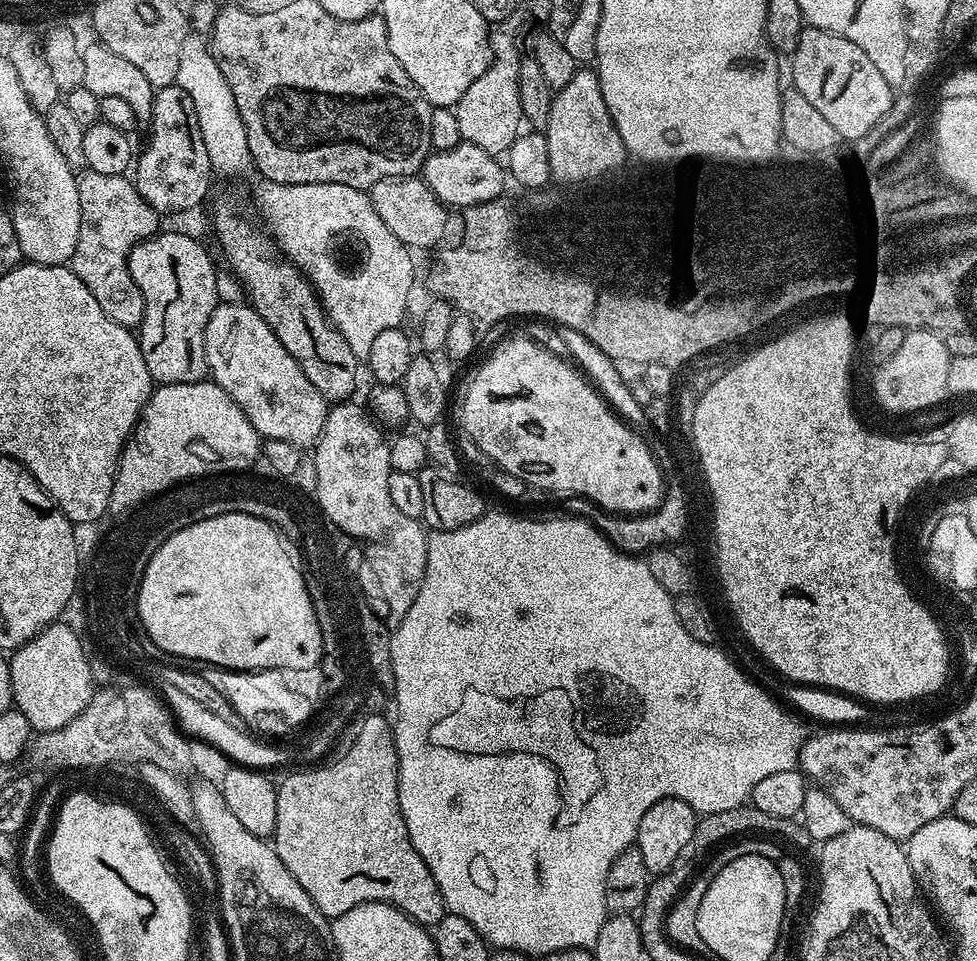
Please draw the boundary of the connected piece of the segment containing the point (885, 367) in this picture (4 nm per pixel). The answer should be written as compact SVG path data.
M919 328L916 331L907 331L902 348L894 353L888 361L882 361L875 369L872 376L872 392L876 400L888 412L921 413L927 409L935 409L943 405L943 400L950 396L948 383L950 382L950 370L953 357L948 352L945 337L939 332L929 331L927 328Z

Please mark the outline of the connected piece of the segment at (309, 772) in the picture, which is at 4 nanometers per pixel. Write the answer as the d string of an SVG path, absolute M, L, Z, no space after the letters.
M366 719L355 733L356 741L345 756L333 764L321 763L321 768L308 768L305 772L292 772L276 789L276 830L274 847L278 858L294 874L298 886L310 894L314 906L323 916L335 918L354 910L359 904L393 904L414 922L435 926L444 915L444 899L430 874L430 866L422 862L422 854L414 850L406 822L402 818L398 798L398 751L390 754L388 729L382 722Z

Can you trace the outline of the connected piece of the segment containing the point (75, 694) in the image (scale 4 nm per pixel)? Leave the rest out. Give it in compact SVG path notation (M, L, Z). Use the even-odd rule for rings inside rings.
M57 622L43 628L33 640L11 653L8 669L12 683L12 703L19 712L26 714L26 722L30 722L33 733L53 732L74 722L74 718L78 718L78 714L82 714L82 710L86 710L92 700L94 685L88 665L89 653L84 652L83 643L82 637L74 634L69 626Z

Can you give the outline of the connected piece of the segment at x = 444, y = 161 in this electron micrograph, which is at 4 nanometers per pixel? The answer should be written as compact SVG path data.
M461 141L449 151L429 153L422 169L422 179L442 204L463 210L478 204L488 204L499 199L506 176L503 165L495 161L493 153L482 150L472 143Z

